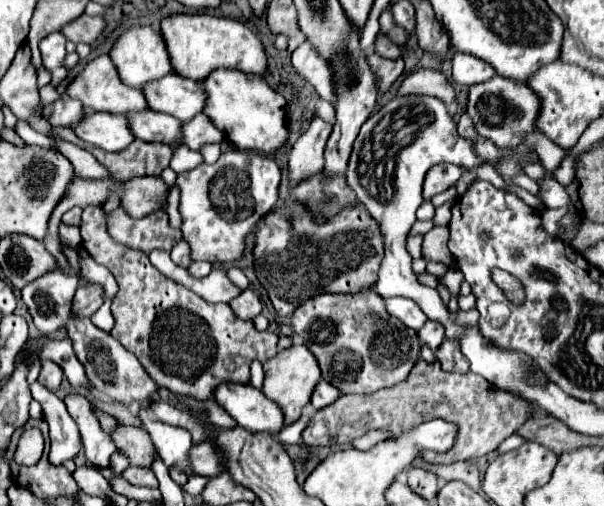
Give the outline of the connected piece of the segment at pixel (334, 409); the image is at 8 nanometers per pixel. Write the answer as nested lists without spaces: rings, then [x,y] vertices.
[[[420,358],[402,384],[378,390],[374,394],[342,394],[334,404],[318,410],[308,420],[308,426],[302,432],[302,442],[314,448],[348,444],[370,430],[382,430],[388,432],[390,438],[398,438],[402,432],[432,418],[450,418],[456,422],[460,426],[458,444],[444,452],[444,456],[422,452],[420,458],[428,464],[452,464],[460,460],[476,460],[494,452],[508,436],[512,436],[526,420],[532,418],[532,408],[514,394],[494,388],[488,380],[482,380],[482,376],[474,376],[472,372],[444,372],[438,360],[426,362]]]

